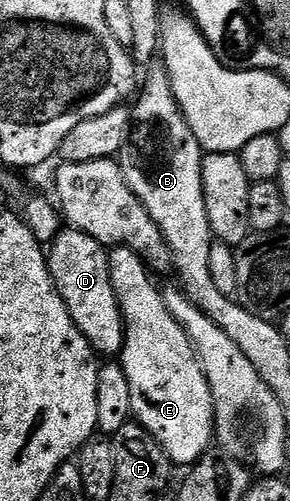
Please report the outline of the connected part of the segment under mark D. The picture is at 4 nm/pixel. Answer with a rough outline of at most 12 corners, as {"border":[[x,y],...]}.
{"border":[[73,228],[50,281],[91,351],[121,355],[126,321],[107,247]]}

